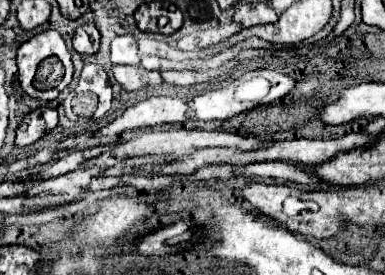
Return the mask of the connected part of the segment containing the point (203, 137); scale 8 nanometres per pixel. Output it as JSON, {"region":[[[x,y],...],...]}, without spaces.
{"region":[[[171,129],[171,131],[141,131],[139,137],[131,139],[131,141],[125,141],[125,143],[119,143],[113,151],[107,151],[103,153],[101,157],[97,159],[91,159],[91,165],[117,165],[121,159],[127,159],[127,157],[139,157],[139,155],[161,155],[161,157],[167,157],[171,155],[171,159],[177,159],[177,157],[183,157],[183,155],[191,155],[193,151],[197,149],[203,149],[203,147],[231,147],[231,149],[239,149],[239,151],[253,151],[253,149],[261,149],[261,147],[267,147],[269,143],[273,143],[271,139],[257,139],[257,137],[243,137],[243,135],[237,135],[237,133],[225,133],[225,131],[187,131],[187,129]]]}

